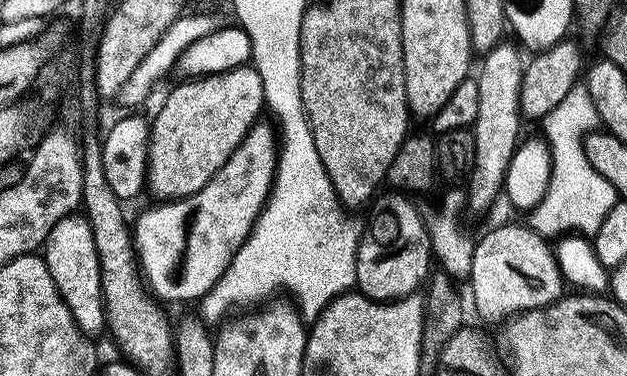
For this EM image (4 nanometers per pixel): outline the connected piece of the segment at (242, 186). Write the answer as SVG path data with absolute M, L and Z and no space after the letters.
M259 123L246 136L232 159L228 159L228 163L218 172L216 179L212 179L212 183L204 187L204 191L185 197L182 201L155 204L155 209L148 210L138 222L133 222L134 250L137 253L141 276L149 292L159 302L198 301L201 297L209 298L210 292L220 283L234 257L257 227L260 215L266 210L266 202L274 192L274 178L278 176L279 156L280 147L276 142L275 128Z

